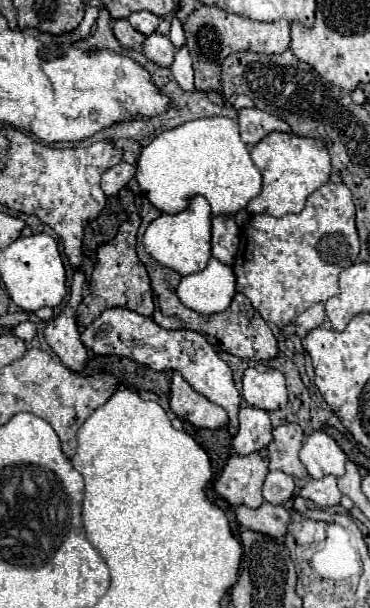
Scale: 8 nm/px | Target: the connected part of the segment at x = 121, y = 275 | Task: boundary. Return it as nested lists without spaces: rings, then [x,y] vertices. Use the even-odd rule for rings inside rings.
[[[126,204],[128,220],[120,226],[116,238],[98,248],[98,262],[92,272],[92,280],[88,286],[88,294],[76,308],[76,324],[88,326],[94,318],[98,318],[108,308],[128,308],[142,316],[152,316],[154,302],[152,302],[152,288],[150,278],[144,264],[136,256],[136,232],[140,226],[140,216],[132,204]]]

